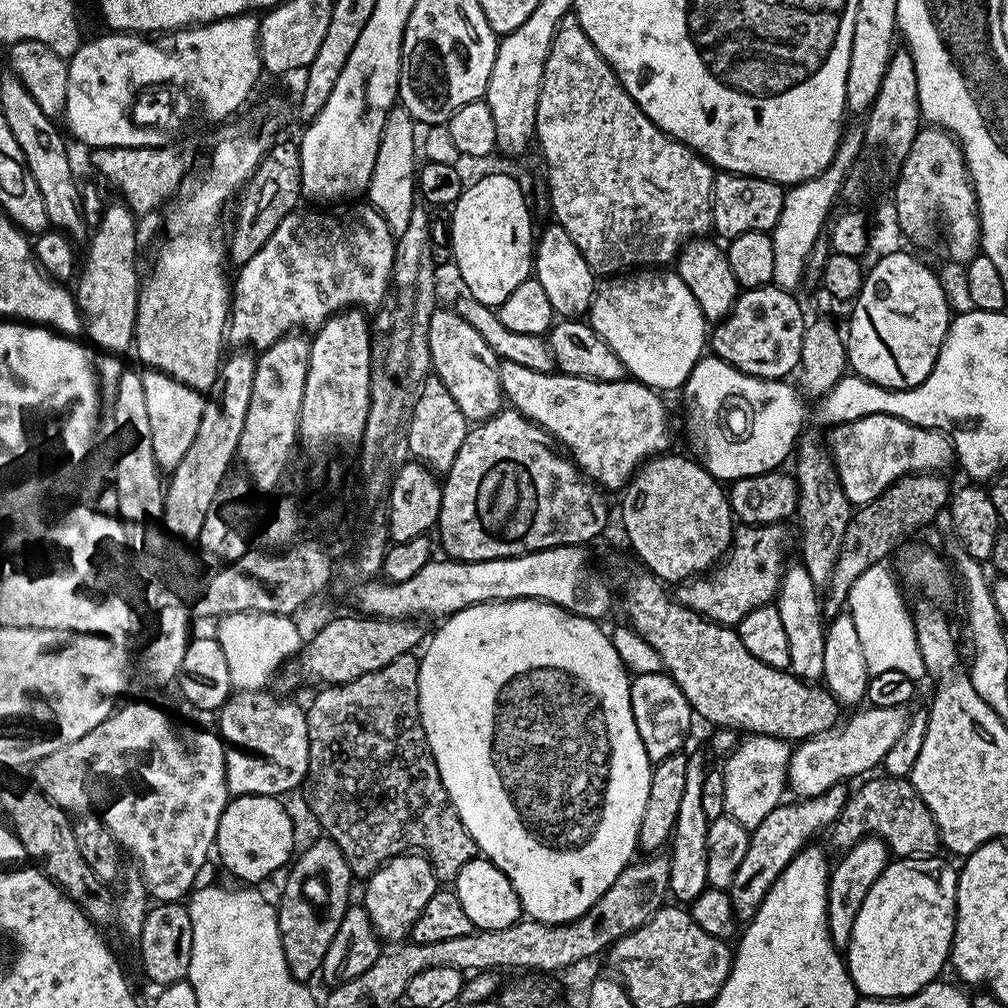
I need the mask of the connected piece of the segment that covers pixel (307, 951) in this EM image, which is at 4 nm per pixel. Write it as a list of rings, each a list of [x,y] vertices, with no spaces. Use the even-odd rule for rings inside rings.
[[[319,839],[291,861],[276,909],[288,969],[292,977],[301,982],[311,981],[311,976],[323,969],[326,950],[330,950],[330,942],[334,942],[334,934],[338,934],[338,926],[342,926],[342,918],[349,910],[348,899],[354,885],[352,871],[346,866],[342,850],[338,850],[330,839]]]

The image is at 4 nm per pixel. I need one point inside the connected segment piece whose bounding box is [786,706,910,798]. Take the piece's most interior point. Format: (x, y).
(816, 765)

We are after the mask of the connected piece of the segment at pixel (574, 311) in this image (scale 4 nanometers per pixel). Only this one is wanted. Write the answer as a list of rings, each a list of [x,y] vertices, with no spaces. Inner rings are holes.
[[[555,222],[549,224],[549,228],[541,236],[539,233],[534,244],[534,278],[538,282],[542,282],[542,290],[546,290],[546,295],[550,298],[550,306],[557,317],[583,317],[592,307],[592,298],[598,287],[598,277],[586,262],[586,258],[582,258],[582,250],[578,250],[578,246],[574,246],[574,238],[570,238],[570,234],[566,234],[562,225]]]

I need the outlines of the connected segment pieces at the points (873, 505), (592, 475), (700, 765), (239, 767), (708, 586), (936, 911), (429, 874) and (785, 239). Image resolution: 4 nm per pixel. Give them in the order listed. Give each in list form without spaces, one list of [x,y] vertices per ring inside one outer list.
[[[911,472],[909,476],[898,478],[878,498],[869,504],[857,507],[850,518],[850,526],[846,526],[846,534],[842,534],[842,546],[838,550],[838,558],[834,562],[828,597],[822,600],[825,621],[833,620],[841,615],[848,603],[850,586],[858,578],[858,574],[866,574],[870,566],[884,564],[891,554],[892,547],[899,540],[907,538],[911,532],[919,528],[932,526],[938,510],[949,507],[950,487],[944,474],[940,472]]]
[[[500,360],[500,385],[510,404],[512,400],[511,407],[521,412],[527,420],[534,421],[553,440],[559,442],[577,468],[601,489],[627,488],[636,475],[637,468],[645,460],[669,451],[668,408],[660,401],[661,393],[657,389],[647,388],[638,380],[625,378],[618,382],[598,382],[590,378],[566,376],[559,370],[526,370],[526,366],[518,366],[518,362]]]
[[[688,756],[686,766],[686,790],[682,793],[682,803],[678,809],[678,822],[672,832],[670,841],[670,882],[668,891],[673,901],[681,905],[691,905],[710,886],[706,874],[706,834],[708,833],[708,819],[706,809],[702,806],[702,782],[706,765],[700,756]]]
[[[233,691],[218,710],[218,735],[224,742],[226,782],[232,796],[284,798],[308,779],[310,742],[305,709],[270,693]]]
[[[783,523],[778,524],[745,524],[737,527],[732,533],[732,547],[724,553],[719,564],[711,570],[689,578],[675,589],[675,599],[684,604],[698,615],[705,616],[708,620],[715,620],[718,624],[735,626],[740,623],[750,610],[761,608],[763,604],[772,604],[780,591],[780,579],[784,577],[786,559],[784,551],[788,548],[788,532]]]
[[[939,855],[923,856],[920,860],[893,859],[888,869],[876,879],[874,886],[870,886],[870,894],[866,894],[866,902],[862,902],[858,918],[854,918],[852,938],[846,945],[846,967],[861,997],[898,1000],[902,996],[912,996],[933,983],[939,977],[936,975],[949,963],[952,939],[956,933],[958,872],[940,859]]]
[[[405,854],[396,856],[392,860],[387,860],[386,863],[363,885],[364,900],[362,906],[368,911],[370,922],[374,926],[377,936],[381,941],[390,943],[389,945],[396,946],[401,942],[407,941],[412,934],[412,927],[418,918],[418,914],[422,914],[422,910],[426,910],[426,902],[430,902],[430,898],[434,898],[434,894],[438,891],[438,881],[432,863],[419,854]]]
[[[859,125],[852,127],[851,130],[850,128],[851,126],[841,133],[839,146],[832,159],[833,164],[825,172],[809,180],[803,180],[800,184],[791,185],[784,193],[782,214],[778,214],[778,222],[770,233],[774,242],[774,278],[772,283],[777,288],[796,290],[800,279],[802,281],[805,279],[810,254],[817,241],[822,238],[822,233],[829,223],[828,211],[831,210],[836,196],[838,200],[844,191],[846,168],[843,168],[840,163],[848,164],[851,161],[856,161],[861,150],[865,149],[863,129]]]

